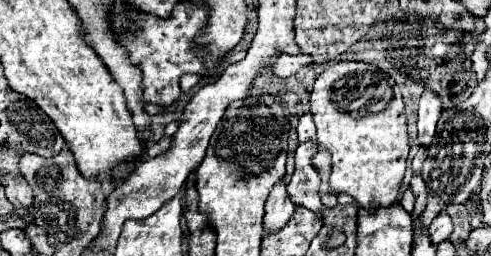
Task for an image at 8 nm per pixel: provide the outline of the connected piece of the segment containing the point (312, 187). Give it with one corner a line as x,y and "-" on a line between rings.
307,140
299,142
295,150
295,172
289,182
289,198
293,204
305,204
305,208
313,210
317,218
323,220
323,202
319,198
321,176
319,170
313,166
313,158
317,154
317,142

